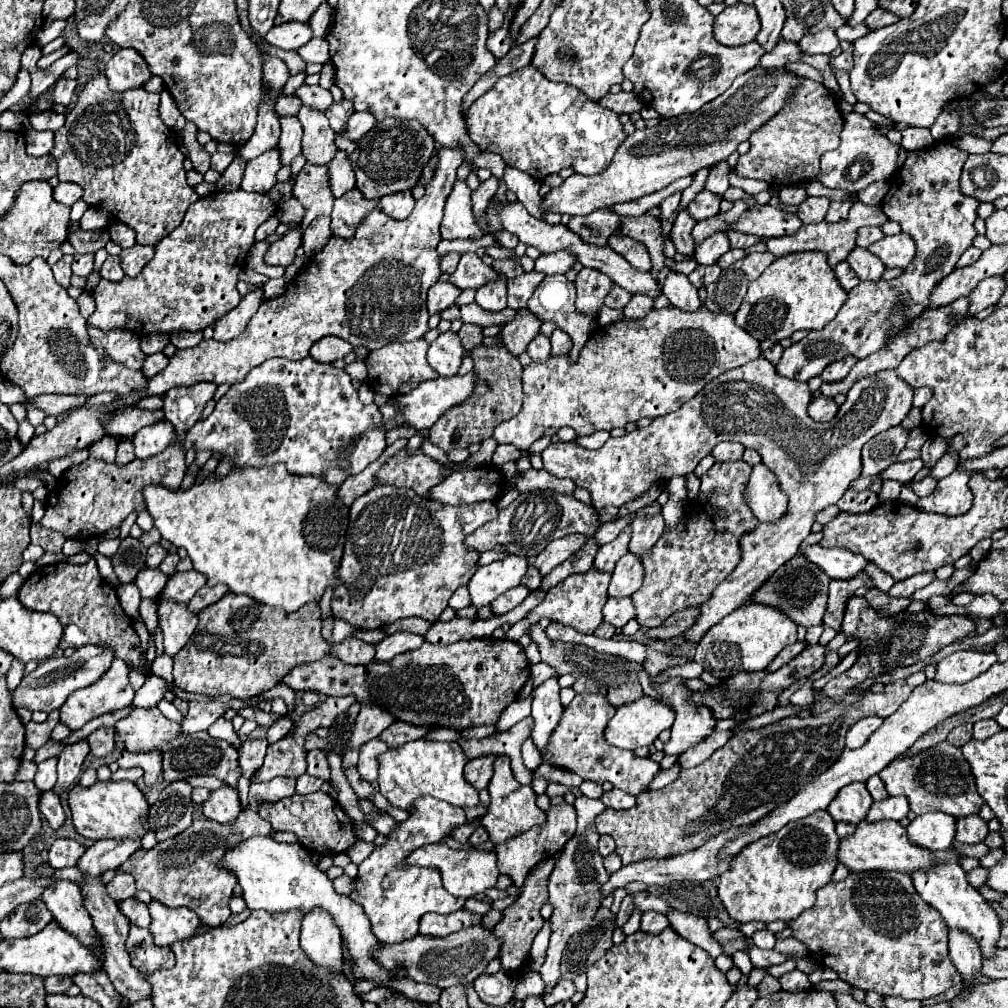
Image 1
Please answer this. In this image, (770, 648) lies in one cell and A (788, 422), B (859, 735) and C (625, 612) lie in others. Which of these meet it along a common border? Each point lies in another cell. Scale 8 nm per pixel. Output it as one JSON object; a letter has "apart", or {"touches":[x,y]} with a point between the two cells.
{"A":{"touches":[720,619]},"B":"apart","C":"apart"}

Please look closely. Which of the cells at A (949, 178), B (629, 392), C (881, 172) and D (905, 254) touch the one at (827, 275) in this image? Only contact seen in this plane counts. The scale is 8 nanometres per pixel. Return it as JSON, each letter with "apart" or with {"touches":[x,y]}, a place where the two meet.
{"A":{"touches":[833,318]},"B":{"touches":[744,329]},"C":"apart","D":"apart"}

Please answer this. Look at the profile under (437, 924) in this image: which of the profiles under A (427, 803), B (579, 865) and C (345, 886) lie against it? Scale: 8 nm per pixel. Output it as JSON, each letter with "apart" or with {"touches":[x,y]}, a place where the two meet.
{"A":{"touches":[437,913]},"B":"apart","C":"apart"}

